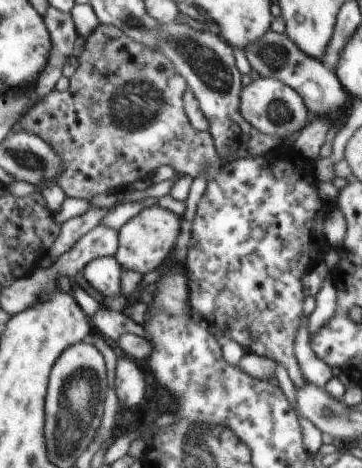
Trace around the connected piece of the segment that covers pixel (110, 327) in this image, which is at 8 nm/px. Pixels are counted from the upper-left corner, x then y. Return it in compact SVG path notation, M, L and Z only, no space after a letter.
M100 306L99 310L91 316L93 329L103 334L104 340L117 341L123 334L130 333L137 337L147 339L148 335L141 325L134 324L126 318L123 312L116 312Z

